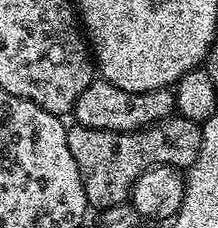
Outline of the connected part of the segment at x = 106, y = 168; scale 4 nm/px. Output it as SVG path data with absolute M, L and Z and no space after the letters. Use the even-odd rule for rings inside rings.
M179 116L129 134L72 124L68 126L68 143L74 164L78 164L78 172L82 176L82 188L86 188L88 205L93 211L99 212L129 201L138 176L150 168L192 166L202 148L202 126L199 122Z

